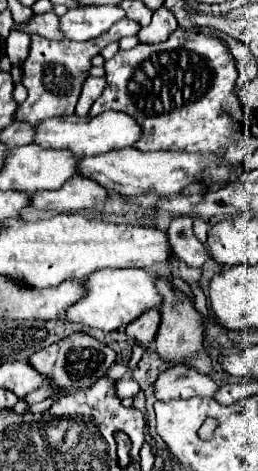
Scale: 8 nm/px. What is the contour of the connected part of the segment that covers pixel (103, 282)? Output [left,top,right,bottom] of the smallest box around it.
[64,268,160,332]

